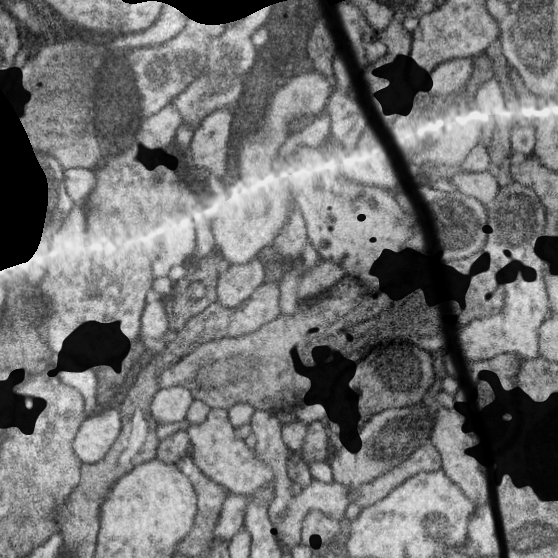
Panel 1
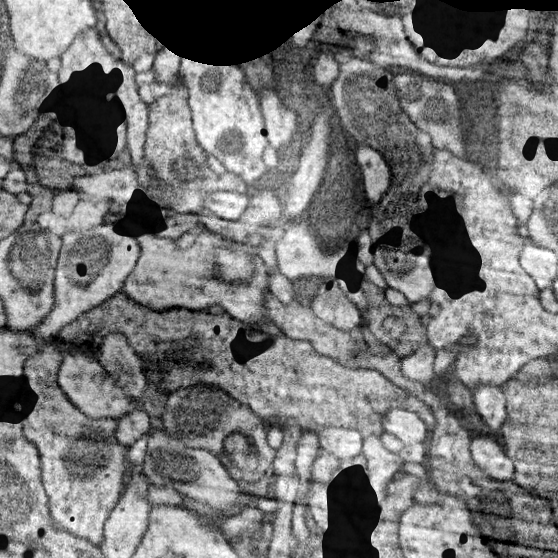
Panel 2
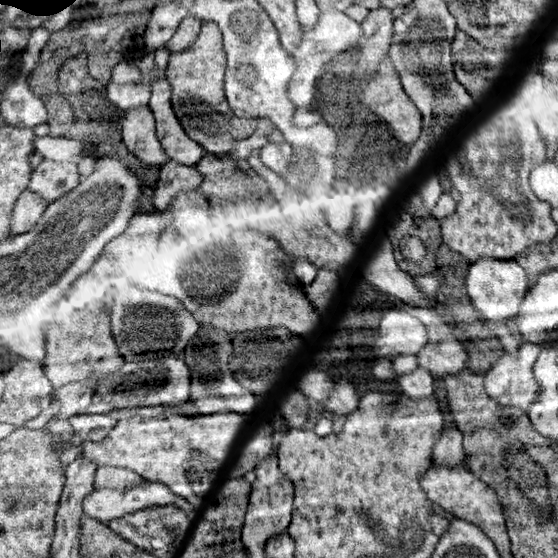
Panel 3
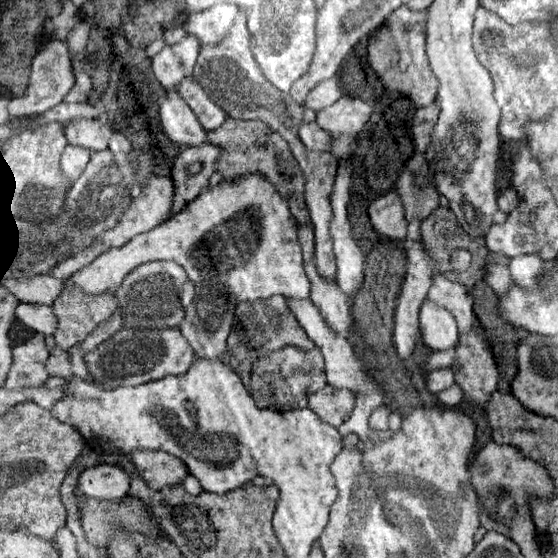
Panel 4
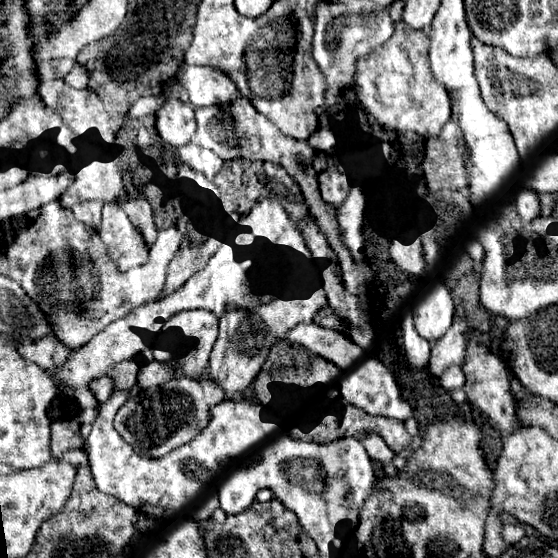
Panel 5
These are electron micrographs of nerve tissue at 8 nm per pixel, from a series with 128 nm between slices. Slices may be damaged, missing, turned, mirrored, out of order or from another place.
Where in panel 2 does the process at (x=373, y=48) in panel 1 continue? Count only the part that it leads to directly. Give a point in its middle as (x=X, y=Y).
(x=152, y=92)

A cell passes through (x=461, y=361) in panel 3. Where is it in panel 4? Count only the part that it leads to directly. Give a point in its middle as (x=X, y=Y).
(x=476, y=372)

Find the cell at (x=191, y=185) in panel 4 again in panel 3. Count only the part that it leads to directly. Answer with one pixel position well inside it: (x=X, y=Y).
(x=175, y=178)

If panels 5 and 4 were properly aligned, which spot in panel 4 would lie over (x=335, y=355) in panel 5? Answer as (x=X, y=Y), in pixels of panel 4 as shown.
(x=305, y=318)

